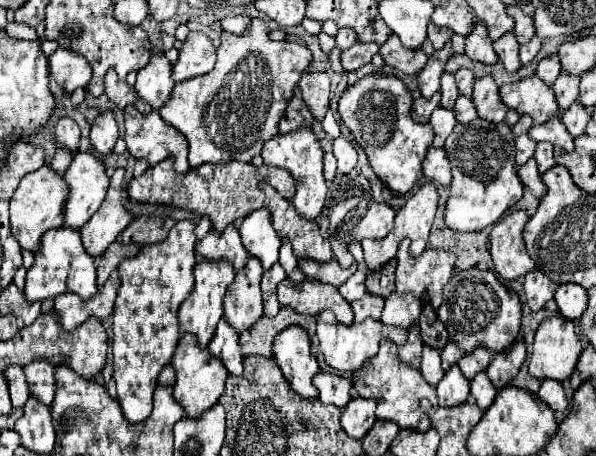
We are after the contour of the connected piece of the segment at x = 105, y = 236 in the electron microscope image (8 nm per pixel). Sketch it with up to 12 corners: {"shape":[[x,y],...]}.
{"shape":[[124,171],[110,177],[108,195],[80,229],[88,255],[100,257],[132,215],[122,205]]}

